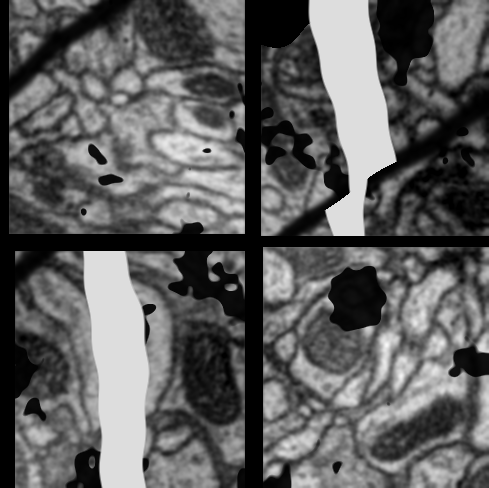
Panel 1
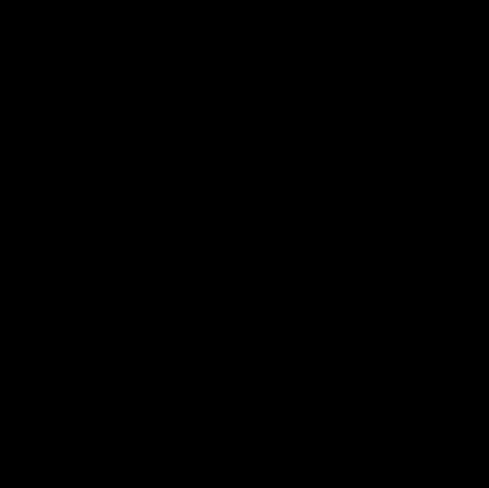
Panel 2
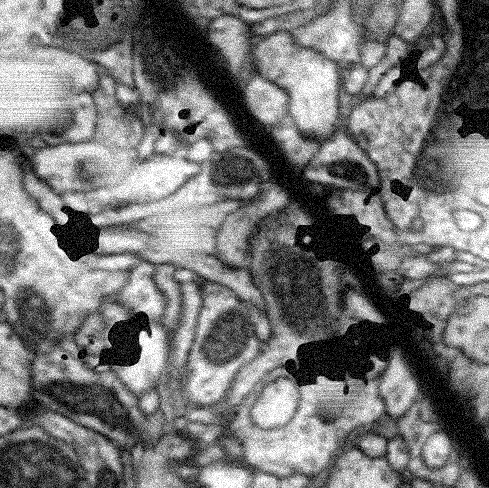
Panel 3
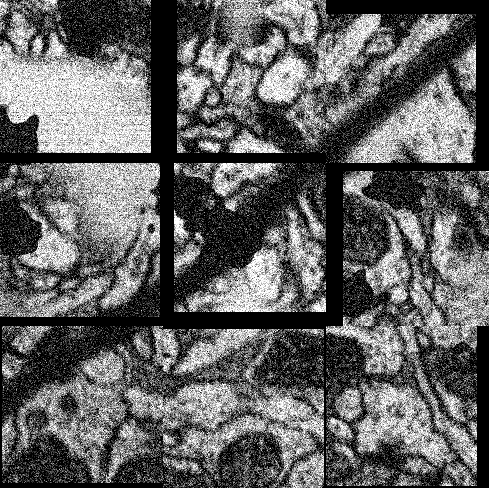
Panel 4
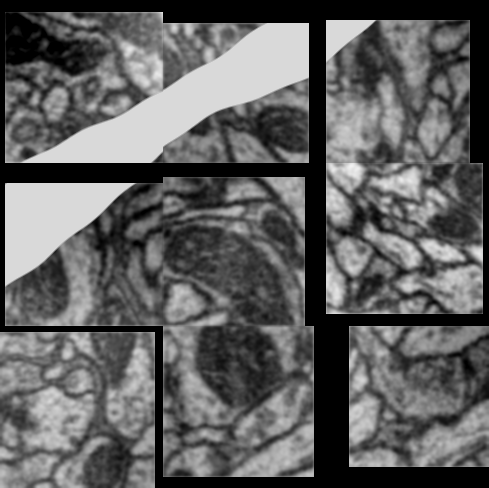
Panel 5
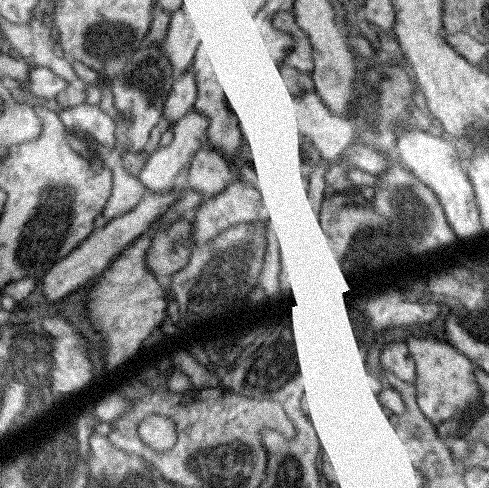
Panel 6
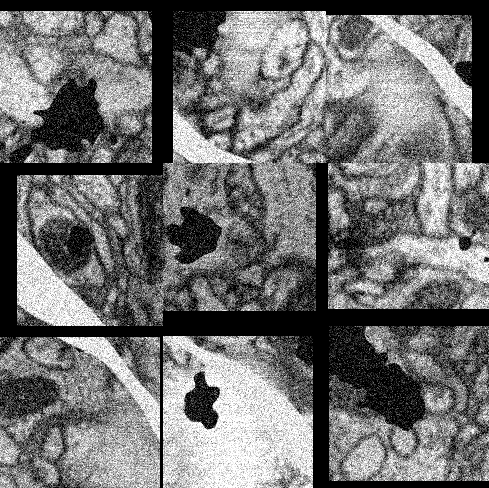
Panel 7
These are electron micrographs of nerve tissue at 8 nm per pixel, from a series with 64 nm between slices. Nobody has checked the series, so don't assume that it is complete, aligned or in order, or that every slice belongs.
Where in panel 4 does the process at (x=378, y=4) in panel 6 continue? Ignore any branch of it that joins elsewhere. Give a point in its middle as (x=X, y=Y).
(x=382, y=45)

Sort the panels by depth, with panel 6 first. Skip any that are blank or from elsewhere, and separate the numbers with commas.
6, 5, 4, 1, 7, 3

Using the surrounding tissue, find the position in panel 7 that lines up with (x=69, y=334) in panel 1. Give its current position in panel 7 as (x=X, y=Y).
(x=416, y=265)

